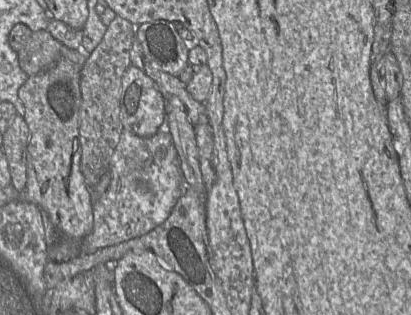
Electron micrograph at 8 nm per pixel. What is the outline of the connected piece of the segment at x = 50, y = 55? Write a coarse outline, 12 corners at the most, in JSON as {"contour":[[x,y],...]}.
{"contour":[[44,30],[32,33],[17,55],[28,77],[61,58],[83,67],[88,56]]}

